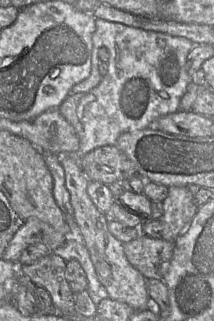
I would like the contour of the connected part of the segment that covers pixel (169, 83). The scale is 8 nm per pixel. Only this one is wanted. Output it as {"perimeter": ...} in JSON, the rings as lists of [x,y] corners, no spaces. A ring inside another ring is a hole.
{"perimeter":[[[96,18],[95,23],[90,75],[72,87],[70,94],[58,108],[79,137],[79,150],[76,154],[70,154],[79,159],[97,147],[115,145],[123,133],[146,129],[160,117],[180,110],[180,101],[188,85],[197,79],[186,68],[187,56],[194,46],[189,39],[146,31],[99,18]],[[102,46],[109,51],[108,72],[104,77],[99,73],[98,50]]]}

